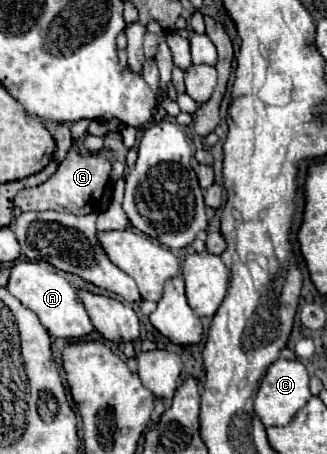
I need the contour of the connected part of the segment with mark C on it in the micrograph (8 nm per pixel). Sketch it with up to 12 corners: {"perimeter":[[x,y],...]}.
{"perimeter":[[299,360],[269,366],[255,396],[265,428],[287,426],[309,402]]}

